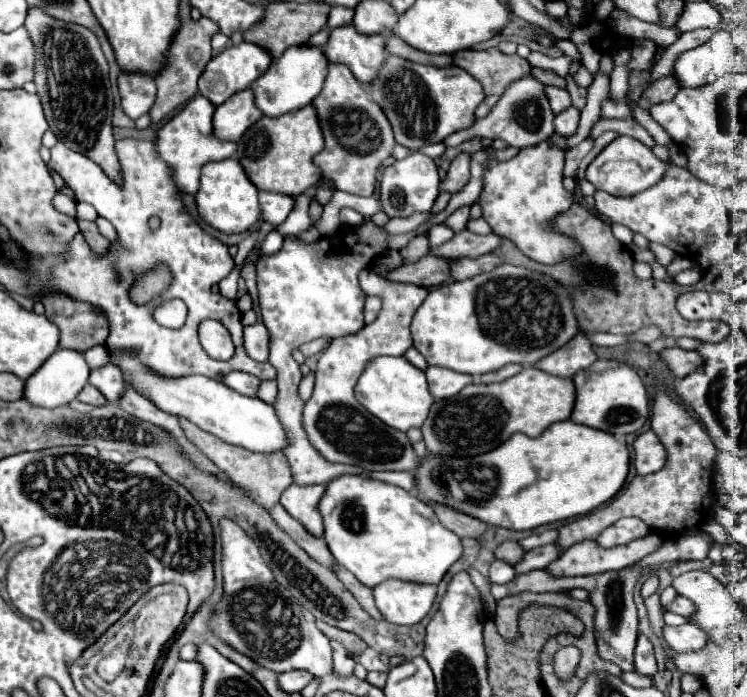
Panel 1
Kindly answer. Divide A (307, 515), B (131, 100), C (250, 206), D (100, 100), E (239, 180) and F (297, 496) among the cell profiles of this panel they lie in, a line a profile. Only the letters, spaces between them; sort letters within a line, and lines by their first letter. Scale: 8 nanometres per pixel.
A F
B
C E
D

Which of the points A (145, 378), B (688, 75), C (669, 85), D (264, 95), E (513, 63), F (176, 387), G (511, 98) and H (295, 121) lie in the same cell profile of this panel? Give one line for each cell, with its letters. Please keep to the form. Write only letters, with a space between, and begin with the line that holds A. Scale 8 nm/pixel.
A F
B
C
D
E
G
H

